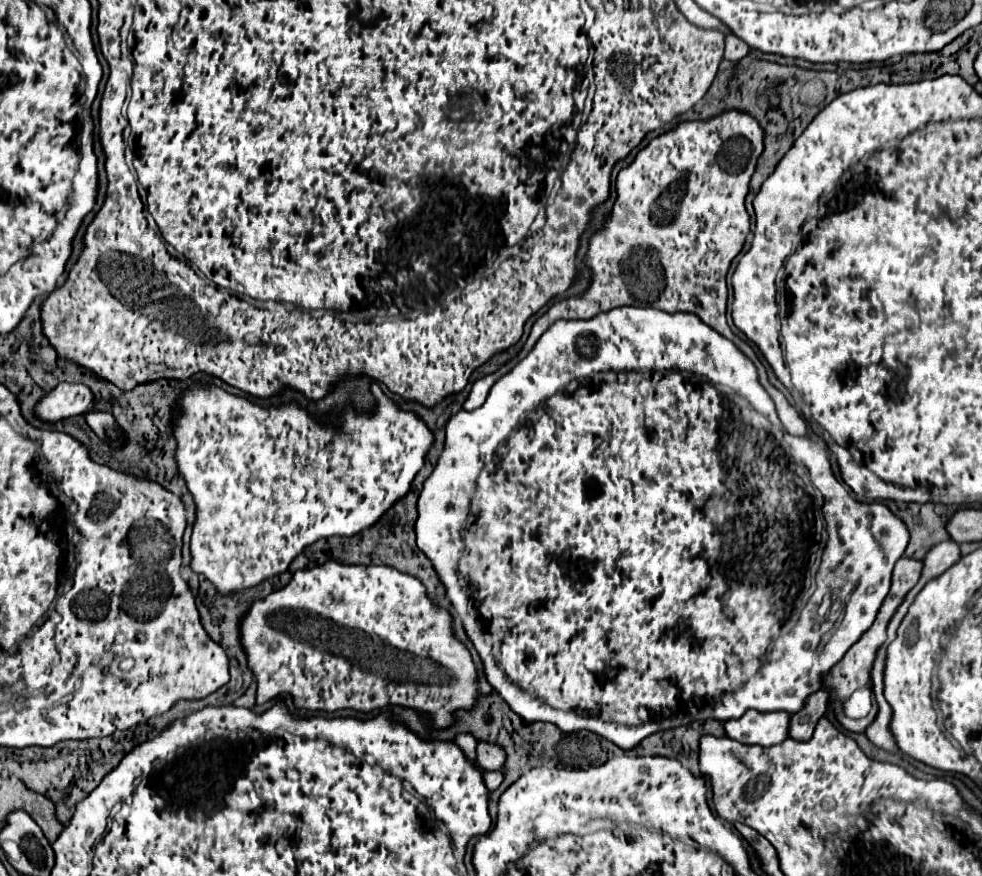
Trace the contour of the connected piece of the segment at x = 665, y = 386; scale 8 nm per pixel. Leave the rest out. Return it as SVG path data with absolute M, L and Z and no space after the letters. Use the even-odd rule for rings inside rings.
M623 306L623 308L613 308L613 310L609 310L609 312L603 312L603 314L597 314L597 316L595 316L595 318L591 318L591 320L561 320L561 322L555 322L555 324L551 324L551 326L549 326L549 330L547 330L547 332L545 332L545 334L543 334L543 336L541 336L541 338L539 338L539 340L537 340L537 344L535 344L535 348L533 348L533 350L531 350L531 352L529 352L529 356L527 356L527 358L523 358L523 360L521 360L521 362L519 362L519 364L517 364L517 366L515 366L515 368L513 368L513 370L511 370L511 372L509 372L509 374L505 374L505 376L501 376L501 378L499 378L499 380L497 380L497 382L495 382L495 384L493 384L493 388L491 388L491 392L489 392L489 396L487 396L487 402L485 402L485 404L483 404L483 406L481 406L481 408L477 408L477 410L473 410L473 412L465 412L465 410L461 410L461 412L457 412L457 414L455 414L455 416L451 416L451 420L449 420L449 422L447 422L447 428L445 428L445 430L447 430L447 440L445 440L445 448L443 448L443 452L441 452L441 456L439 456L439 460L437 460L437 466L435 466L435 470L433 470L433 472L431 472L431 476L429 476L429 478L427 478L427 480L425 480L425 484L423 484L423 490L421 490L421 496L419 496L419 502L417 502L417 508L419 508L419 518L417 518L417 522L415 522L415 534L417 534L417 546L419 546L419 550L421 550L421 552L423 552L423 554L425 554L425 556L427 556L427 558L429 558L429 560L431 560L431 564L433 564L433 568L435 568L435 572L437 572L437 574L439 574L439 578L441 578L441 582L443 582L443 584L445 584L445 590L447 590L447 596L449 596L449 600L451 600L451 604L453 604L453 610L455 610L455 614L457 614L457 616L459 616L459 620L461 620L461 622L463 622L463 628L465 628L465 632L467 632L467 636L469 636L469 638L471 638L471 642L473 642L473 646L475 646L475 650L477 650L477 652L479 652L479 656L481 656L481 660L483 660L483 666L485 666L485 676L487 676L487 680L489 680L489 684L491 684L491 686L493 686L493 688L495 688L495 692L497 692L497 694L499 694L499 696L501 696L501 698L503 698L503 700L505 700L505 702L507 702L507 704L509 704L509 708L511 708L511 710L513 710L513 712L515 712L515 714L519 714L519 716L521 716L521 718L523 718L523 720L525 720L525 722L551 722L551 724L555 724L555 726L557 726L557 728L559 728L559 730L563 730L563 732L577 732L577 730L589 730L589 732L595 732L595 734L599 734L599 736L601 736L601 738L607 738L607 740L609 740L609 742L613 742L613 744L617 744L617 746L619 746L619 748L623 748L623 750L629 750L629 748L633 748L633 746L637 746L637 744L639 744L639 742L641 742L641 740L643 740L643 738L647 738L647 736L649 736L649 734L655 734L655 732L661 732L661 730L669 730L669 728L677 728L677 726L683 726L683 724L689 724L689 722L695 722L695 720L707 720L707 718L715 718L715 720L719 720L719 722L725 722L725 720L731 720L731 718L741 718L741 716L743 716L743 714L745 714L745 710L749 710L749 708L753 708L753 710L757 710L757 712L787 712L787 714L795 714L795 712L799 712L799 710L801 710L801 708L803 708L803 702L805 702L805 698L807 698L807 696L809 696L809 694L813 694L813 692L817 692L817 690L819 690L819 688L821 688L821 676L823 676L823 674L827 674L827 672L829 672L829 670L831 670L831 668L833 668L833 666L835 666L835 664L837 664L837 662L839 662L839 660L841 660L841 658L843 658L843 656L845 656L845 652L847 652L847 650L849 650L849 648L851 648L851 646L853 646L853 644L855 644L855 642L857 642L857 640L859 640L859 638L861 638L861 636L863 636L863 632L865 632L865 630L869 630L869 624L873 624L873 620L875 620L875 616L877 616L877 610L879 610L879 608L881 608L881 604L883 604L883 600L885 600L885 596L887 596L887 594L889 594L889 586L891 586L891 572L893 572L893 566L895 566L895 562L897 562L897 560L899 560L899 558L901 558L901 556L903 556L903 552L905 552L905 548L907 548L907 542L909 542L909 532L907 532L907 528L905 528L905 524L903 524L903 522L901 522L901 520L899 520L899 518L897 518L897 516L895 516L895 514L893 514L893 512L891 512L891 510L889 510L889 508L887 508L887 506L885 506L885 504L884 504L884 503L882 503L882 502L873 502L873 503L871 503L871 504L868 504L868 503L863 503L863 502L857 502L857 500L855 500L855 496L851 496L851 492L849 492L849 490L847 490L847 488L845 488L845 486L843 486L843 484L839 484L839 482L837 482L837 480L835 480L835 476L833 476L833 470L831 470L831 462L829 462L829 456L827 456L827 452L825 452L825 450L823 450L823 448L821 448L821 446L817 446L817 444L815 444L815 442L813 442L813 440L809 440L809 438L797 438L797 436L791 436L791 434L783 434L783 442L782 442L782 445L781 445L781 430L779 430L779 428L777 428L777 432L765 432L765 428L764 428L764 427L767 427L767 423L768 423L768 421L776 421L776 416L777 416L777 414L776 414L776 413L777 413L777 412L776 412L776 409L775 409L775 404L774 404L774 402L773 402L773 400L771 400L771 396L769 396L769 394L767 394L767 392L765 392L765 390L763 390L763 386L761 386L761 384L759 384L759 380L757 380L757 368L755 368L755 364L751 364L751 360L749 360L749 358L747 358L747 356L745 356L745 354L743 354L743 352L741 352L741 350L739 350L739 348L737 348L737 346L735 346L735 344L733 344L733 342L729 342L729 340L727 340L727 338L725 338L725 336L721 336L721 334L717 334L717 332L713 332L713 328L709 328L709 326L707 326L707 324L703 324L703 322L701 322L701 320L699 320L699 318L697 318L697 316L695 316L695 314L687 314L687 312L677 312L677 314L669 314L669 312L661 312L661 310L655 310L655 308L633 308L633 306ZM825 522L827 522L827 532L829 532L829 540L827 540L827 546L825 546ZM769 526L775 526L775 528L777 528L777 530L787 530L787 536L785 536L785 534L783 534L783 532L775 532L775 530L769 530ZM821 532L823 532L823 548L825 548L825 550L823 550L823 560L821 560L821 566L819 566L819 558L821 558L821 556L819 556L819 552L821 552ZM755 562L765 562L765 564L761 564L761 566L763 566L763 574L765 574L765 576L757 576L757 572L753 572L753 570L751 570L751 568L755 568ZM837 592L847 592L847 594L849 594L849 596L847 596L847 598L845 598L845 604L843 604L843 608L833 608L833 602L835 602L835 600L833 600L833 598L835 598L835 596L833 596L833 594L837 594ZM825 596L831 596L831 602L827 602L827 608L823 608L823 606L825 606L825 604L823 604L823 598L825 598ZM793 608L803 608L803 610L802 610L802 611L801 611L801 613L800 613L800 615L798 615L798 616L794 616L794 615L791 615L791 610L793 610Z

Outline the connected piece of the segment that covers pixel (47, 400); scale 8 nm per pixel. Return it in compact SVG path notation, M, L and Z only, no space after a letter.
M61 382L55 390L37 402L37 416L43 422L59 422L65 418L81 416L91 402L93 394L85 384Z

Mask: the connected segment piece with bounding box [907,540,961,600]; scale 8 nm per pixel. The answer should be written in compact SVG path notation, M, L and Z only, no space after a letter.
M945 540L945 542L937 544L937 546L933 546L931 552L927 552L925 558L923 558L921 580L913 586L913 590L909 590L907 596L913 600L913 598L919 594L919 590L927 584L927 580L943 574L943 572L945 572L949 566L953 566L959 558L961 558L961 554L959 554L959 544L955 544L953 540Z

